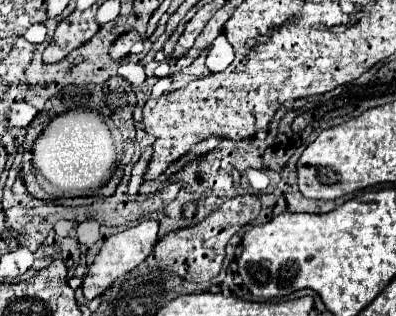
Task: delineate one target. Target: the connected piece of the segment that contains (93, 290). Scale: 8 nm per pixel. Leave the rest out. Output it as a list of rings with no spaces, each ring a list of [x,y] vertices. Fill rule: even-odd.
[[[141,220],[137,226],[109,236],[105,240],[101,252],[97,254],[95,262],[89,266],[87,276],[83,278],[83,286],[81,286],[83,296],[87,300],[93,300],[93,298],[101,296],[117,278],[125,276],[127,272],[137,268],[145,258],[149,258],[151,252],[153,252],[153,246],[157,244],[157,230],[159,230],[159,222],[155,222],[155,220]]]

